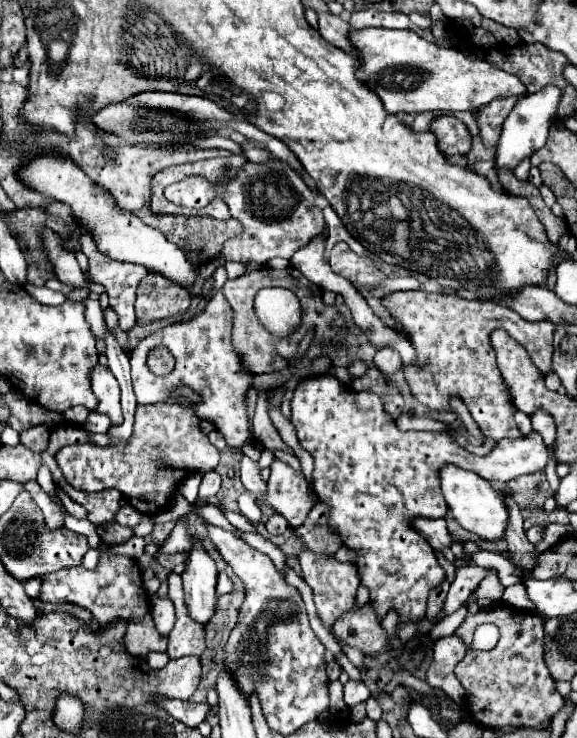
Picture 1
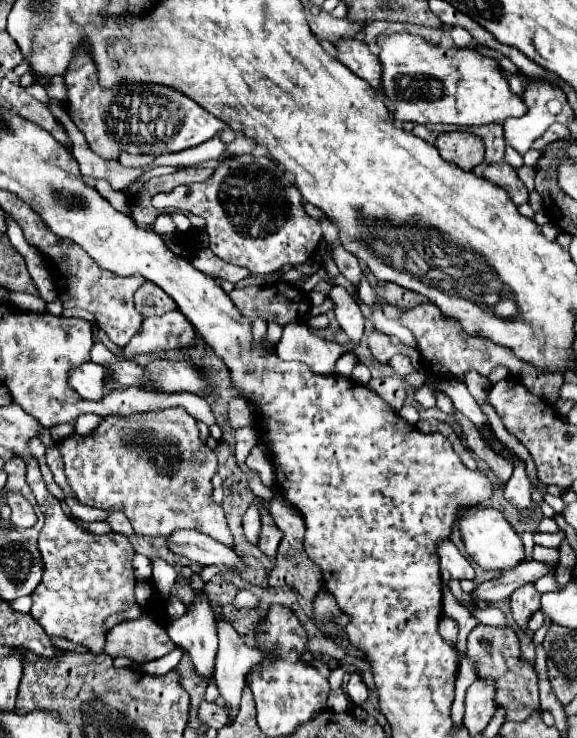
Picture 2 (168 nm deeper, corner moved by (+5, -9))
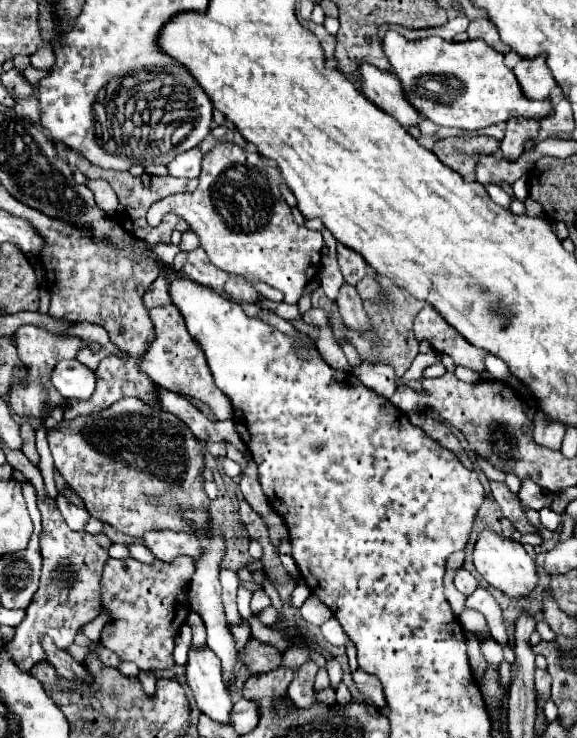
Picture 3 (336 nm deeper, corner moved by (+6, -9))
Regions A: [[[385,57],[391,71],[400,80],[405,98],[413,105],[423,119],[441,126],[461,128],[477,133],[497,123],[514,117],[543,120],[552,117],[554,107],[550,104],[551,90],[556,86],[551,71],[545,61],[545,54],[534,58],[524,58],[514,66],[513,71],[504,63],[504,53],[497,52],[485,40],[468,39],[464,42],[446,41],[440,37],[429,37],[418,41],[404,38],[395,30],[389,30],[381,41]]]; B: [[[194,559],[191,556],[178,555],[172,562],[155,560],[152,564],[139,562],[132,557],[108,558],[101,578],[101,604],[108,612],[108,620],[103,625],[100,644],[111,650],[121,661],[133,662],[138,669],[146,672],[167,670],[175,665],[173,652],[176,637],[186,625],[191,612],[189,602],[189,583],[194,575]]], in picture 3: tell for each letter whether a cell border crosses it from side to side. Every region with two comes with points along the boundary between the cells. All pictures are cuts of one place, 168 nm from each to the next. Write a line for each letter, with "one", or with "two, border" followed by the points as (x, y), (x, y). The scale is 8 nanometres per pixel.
A: two, border (513, 70), (516, 81), (525, 97), (533, 100), (549, 99)
B: one

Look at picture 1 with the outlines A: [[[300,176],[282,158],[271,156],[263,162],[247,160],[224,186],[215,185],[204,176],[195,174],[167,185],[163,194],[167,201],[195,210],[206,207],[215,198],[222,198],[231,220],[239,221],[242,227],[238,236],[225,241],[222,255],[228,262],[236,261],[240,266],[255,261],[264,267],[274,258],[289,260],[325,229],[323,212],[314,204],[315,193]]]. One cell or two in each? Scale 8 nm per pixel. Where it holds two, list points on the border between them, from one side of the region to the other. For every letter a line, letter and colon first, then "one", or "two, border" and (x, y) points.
A: one

